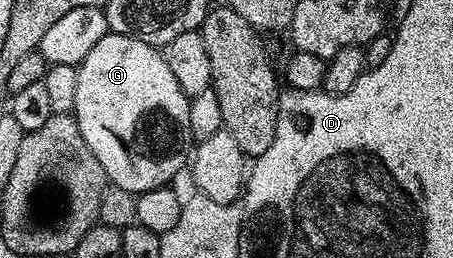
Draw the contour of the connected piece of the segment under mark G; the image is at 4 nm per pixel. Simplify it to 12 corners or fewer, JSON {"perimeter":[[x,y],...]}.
{"perimeter":[[109,31],[72,115],[107,181],[167,187],[190,97],[155,45]]}

